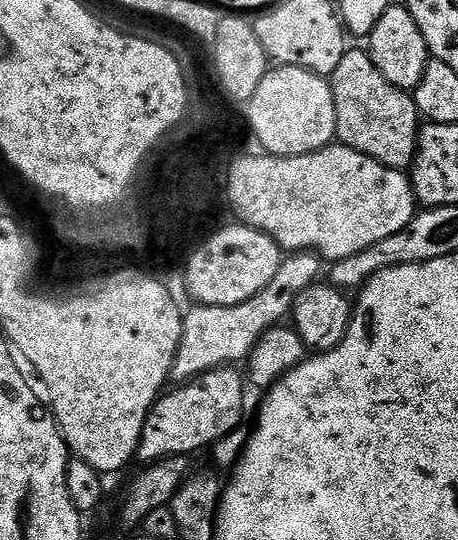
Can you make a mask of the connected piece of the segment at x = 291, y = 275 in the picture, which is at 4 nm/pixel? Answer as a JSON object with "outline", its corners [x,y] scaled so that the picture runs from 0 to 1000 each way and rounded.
{"outline":[[[683,465],[644,469],[618,481],[616,493],[609,494],[594,517],[594,524],[585,524],[585,531],[576,531],[576,539],[559,539],[559,546],[550,546],[550,554],[533,554],[533,561],[515,561],[513,565],[426,563],[424,572],[408,570],[397,591],[397,626],[393,628],[393,643],[384,650],[380,678],[371,689],[371,706],[404,709],[465,683],[511,680],[522,674],[517,669],[535,670],[559,643],[563,630],[587,609],[614,604],[622,596],[616,594],[622,587],[627,593],[635,585],[644,557],[675,528],[688,526],[697,519],[694,504],[703,496],[707,496],[707,485],[692,469]]]}

